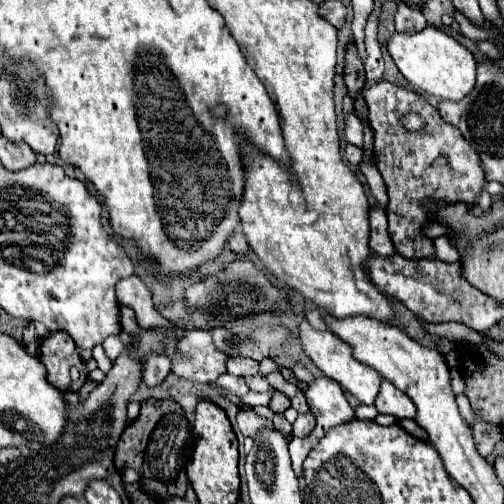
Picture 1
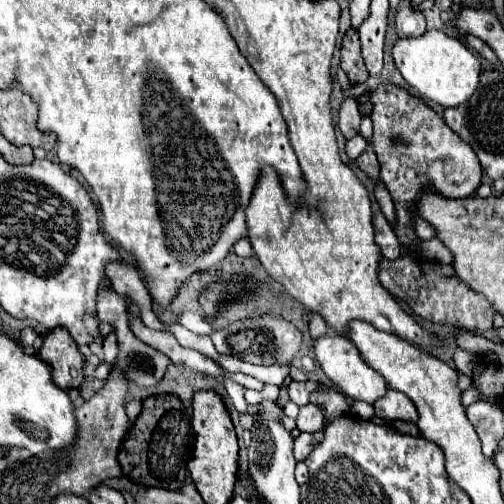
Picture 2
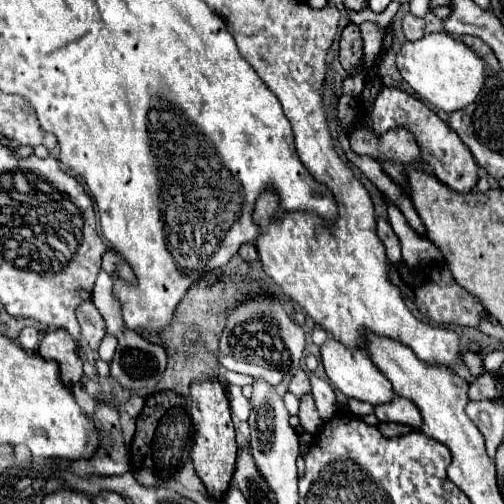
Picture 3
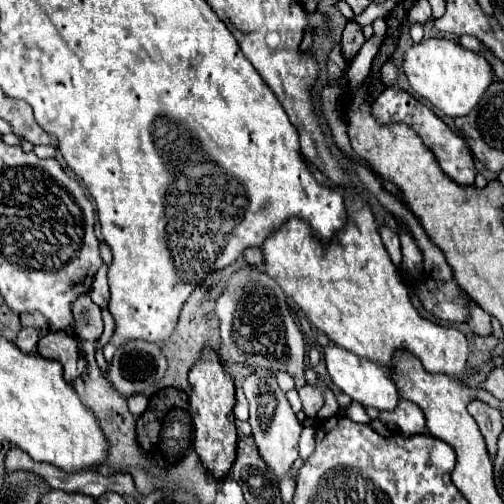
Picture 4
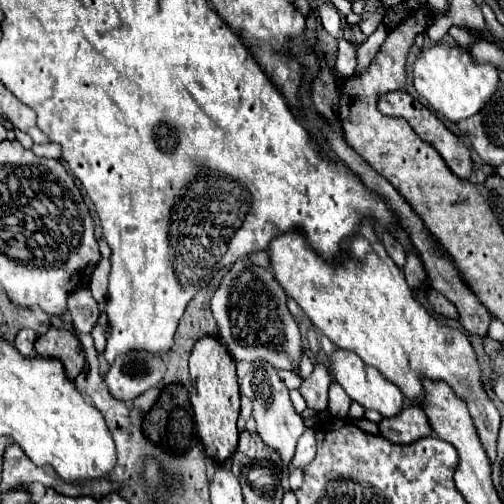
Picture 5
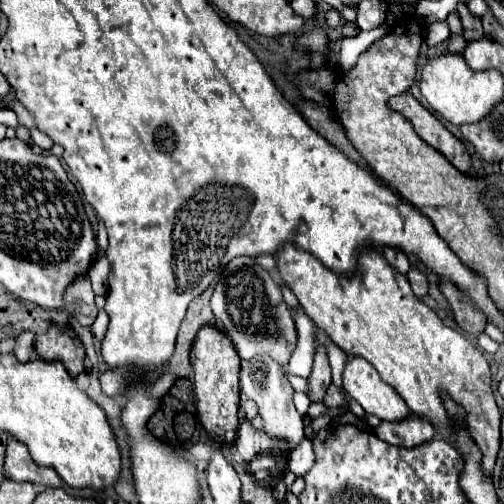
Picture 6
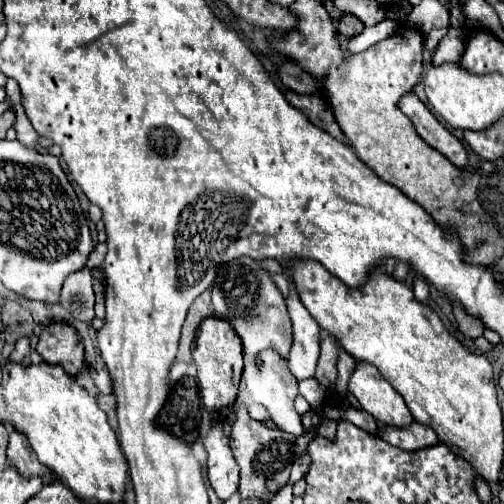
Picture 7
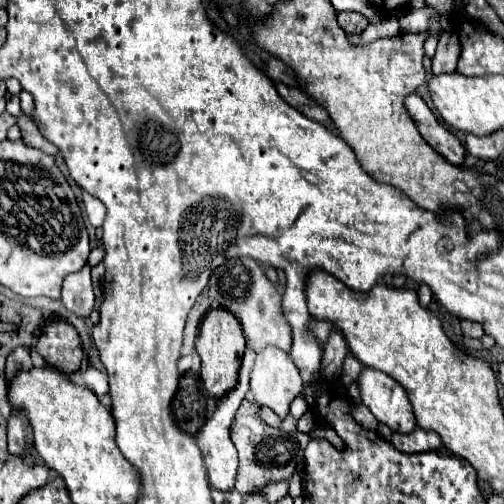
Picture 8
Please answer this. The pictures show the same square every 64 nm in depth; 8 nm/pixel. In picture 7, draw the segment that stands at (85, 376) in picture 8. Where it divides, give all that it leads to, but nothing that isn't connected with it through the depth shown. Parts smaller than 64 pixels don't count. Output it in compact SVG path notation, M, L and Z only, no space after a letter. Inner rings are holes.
M100 370L96 374L92 374L94 378L94 384L96 388L102 392L102 394L112 394L112 376L108 370Z

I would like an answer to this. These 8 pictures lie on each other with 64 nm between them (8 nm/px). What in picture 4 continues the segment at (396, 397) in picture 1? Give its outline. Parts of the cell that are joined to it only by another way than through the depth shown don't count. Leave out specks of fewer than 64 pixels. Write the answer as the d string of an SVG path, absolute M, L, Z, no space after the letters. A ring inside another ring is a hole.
M400 398L392 412L388 412L388 410L380 412L380 420L388 428L396 430L400 436L412 436L412 434L426 432L426 420L424 420L422 410L406 398Z

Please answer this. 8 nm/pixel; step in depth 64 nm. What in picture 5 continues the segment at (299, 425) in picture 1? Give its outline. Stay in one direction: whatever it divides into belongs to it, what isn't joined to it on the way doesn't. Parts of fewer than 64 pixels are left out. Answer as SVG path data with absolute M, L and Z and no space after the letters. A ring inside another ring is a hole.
M316 364L312 376L302 380L302 386L300 386L300 394L306 400L308 408L316 412L322 412L328 408L328 386L330 386L330 374L326 366Z

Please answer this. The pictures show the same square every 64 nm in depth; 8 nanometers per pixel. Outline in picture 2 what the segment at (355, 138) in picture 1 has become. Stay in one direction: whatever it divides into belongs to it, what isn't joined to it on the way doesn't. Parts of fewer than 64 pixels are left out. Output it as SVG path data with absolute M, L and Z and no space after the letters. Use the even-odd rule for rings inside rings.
M344 98L342 108L340 108L338 126L340 126L340 130L342 130L342 134L344 134L346 140L358 136L358 130L360 130L360 112L358 112L356 100Z

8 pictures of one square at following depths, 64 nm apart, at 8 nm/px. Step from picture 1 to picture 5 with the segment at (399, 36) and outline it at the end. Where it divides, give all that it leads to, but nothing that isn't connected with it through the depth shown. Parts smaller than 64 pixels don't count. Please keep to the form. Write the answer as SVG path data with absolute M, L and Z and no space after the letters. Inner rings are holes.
M442 42L430 44L420 52L412 64L412 78L416 92L450 122L460 122L476 114L490 100L492 92L496 92L498 86L498 70L492 64L478 64L472 60L472 54L468 50Z

